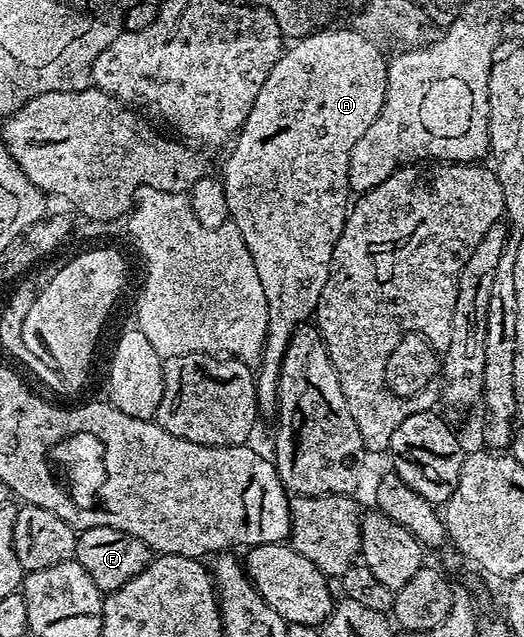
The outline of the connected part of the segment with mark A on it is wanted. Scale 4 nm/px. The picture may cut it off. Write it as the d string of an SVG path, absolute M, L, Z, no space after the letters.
M324 26L310 32L308 36L298 37L292 44L295 44L292 48L291 45L284 47L281 58L277 58L273 70L269 70L269 78L265 78L265 82L261 85L261 90L253 102L253 110L249 110L249 118L245 118L245 122L239 127L230 145L231 153L228 154L227 161L223 164L223 172L221 172L230 223L235 224L237 230L241 230L241 238L245 238L245 246L249 246L249 254L253 257L257 278L261 278L261 287L265 289L267 333L263 342L263 351L259 353L257 367L254 369L257 402L260 413L263 414L271 414L275 411L277 382L281 378L281 362L285 358L285 346L289 346L289 338L293 336L293 330L299 328L301 324L308 323L314 317L315 307L321 298L321 290L325 290L335 243L337 238L341 238L341 230L345 226L349 211L349 154L353 154L353 146L357 146L357 141L365 134L365 130L369 130L369 126L377 122L377 114L381 114L381 106L385 102L385 86L387 85L388 57L383 56L382 50L379 49L381 47L376 41L355 33L350 26L344 26L344 28Z

